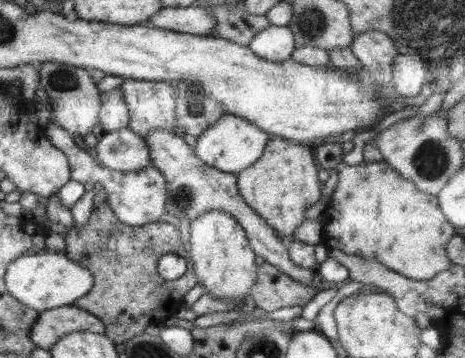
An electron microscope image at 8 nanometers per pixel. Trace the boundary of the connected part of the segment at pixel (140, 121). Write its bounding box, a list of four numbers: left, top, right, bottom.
[120,78,176,137]

